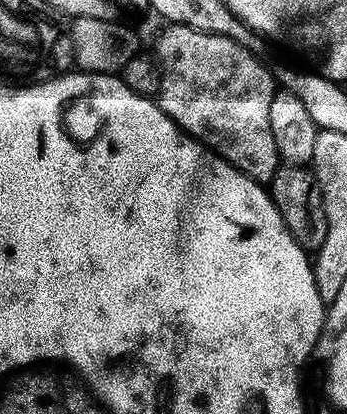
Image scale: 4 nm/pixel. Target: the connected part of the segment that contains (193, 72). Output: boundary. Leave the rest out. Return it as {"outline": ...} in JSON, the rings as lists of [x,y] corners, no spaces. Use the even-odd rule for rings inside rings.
{"outline":[[[172,24],[164,28],[166,30],[158,36],[155,49],[159,68],[159,92],[155,95],[157,105],[184,133],[196,138],[214,154],[220,154],[235,169],[242,170],[259,183],[272,182],[275,172],[283,164],[275,144],[275,132],[271,132],[271,100],[279,89],[272,70],[249,50],[244,50],[235,40],[222,34]]]}

